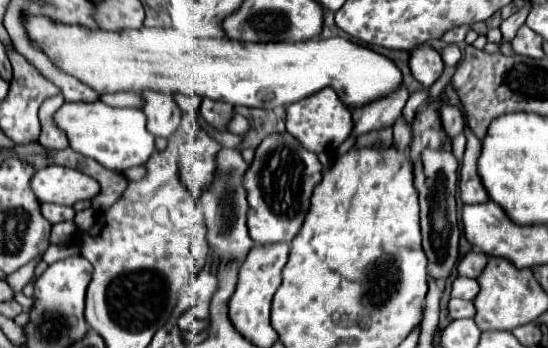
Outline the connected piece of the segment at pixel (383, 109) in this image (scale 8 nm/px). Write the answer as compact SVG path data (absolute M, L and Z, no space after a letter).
M401 83L401 89L395 89L389 93L389 97L381 97L381 101L373 101L373 105L361 105L353 109L353 135L361 135L373 129L391 127L397 117L401 117L401 111L407 103L409 91Z

